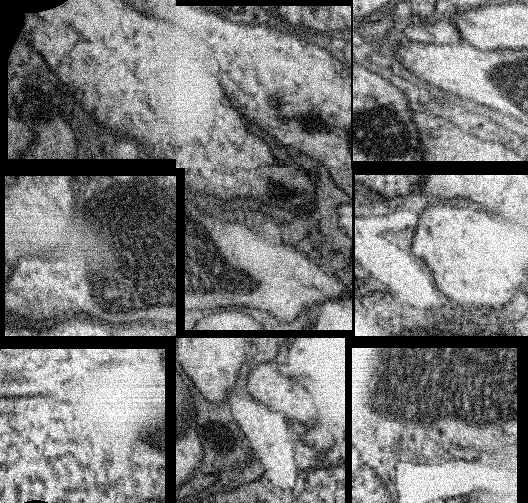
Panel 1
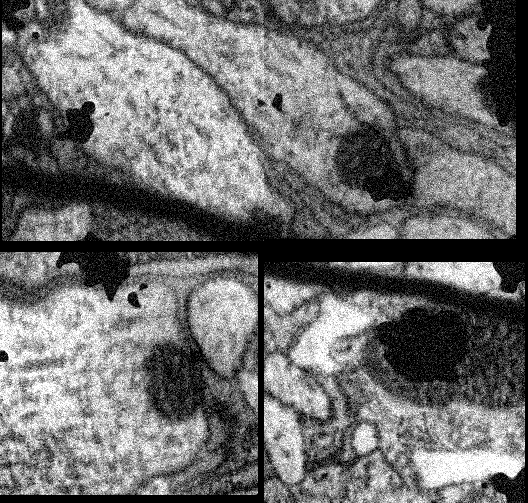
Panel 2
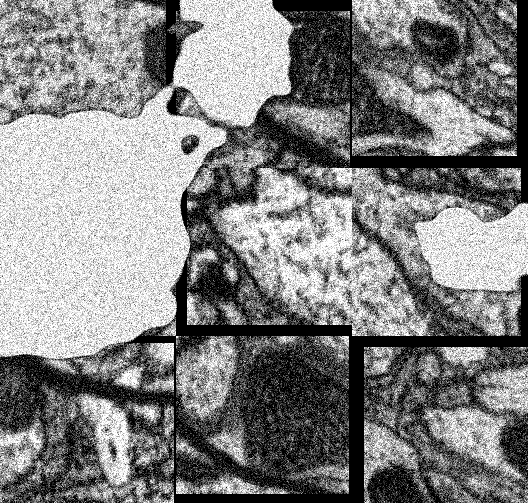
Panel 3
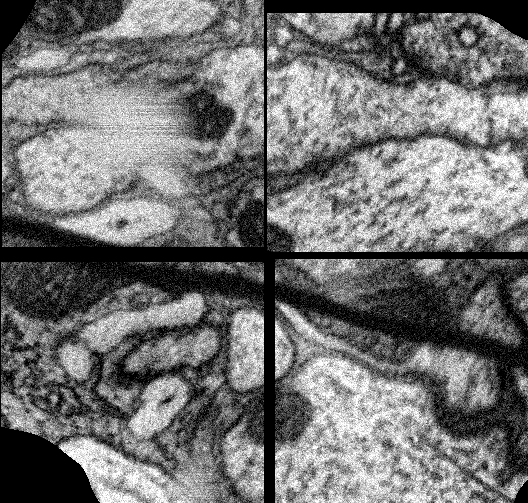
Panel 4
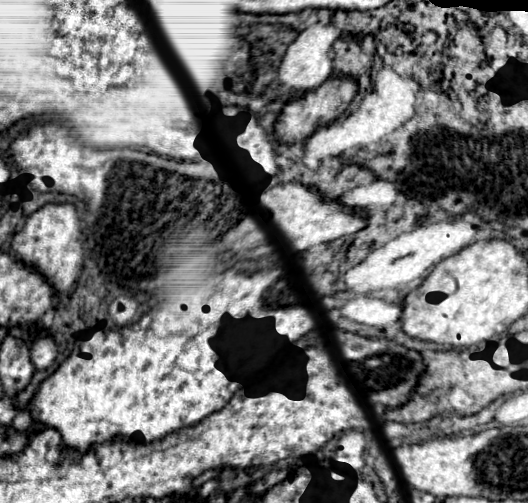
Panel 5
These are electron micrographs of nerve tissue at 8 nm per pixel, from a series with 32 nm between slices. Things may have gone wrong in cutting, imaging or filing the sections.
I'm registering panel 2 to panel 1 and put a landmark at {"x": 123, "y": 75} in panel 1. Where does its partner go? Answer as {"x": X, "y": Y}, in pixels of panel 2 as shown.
{"x": 112, "y": 96}

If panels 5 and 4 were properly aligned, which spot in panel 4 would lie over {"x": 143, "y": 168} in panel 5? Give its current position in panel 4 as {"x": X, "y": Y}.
{"x": 380, "y": 351}

